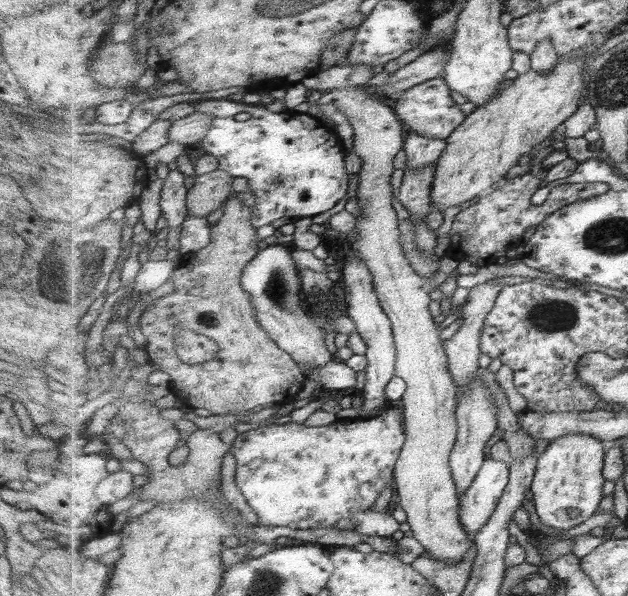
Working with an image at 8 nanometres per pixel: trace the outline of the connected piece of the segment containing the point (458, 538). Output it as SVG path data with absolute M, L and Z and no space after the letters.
M367 85L323 92L318 104L336 104L349 117L355 130L354 150L363 164L358 172L361 181L357 192L363 204L363 214L358 216L358 238L352 248L372 271L381 305L393 324L397 348L395 373L407 382L407 391L399 403L407 440L395 466L398 504L407 515L413 537L426 548L424 555L440 562L458 564L473 539L460 521L460 490L450 466L459 429L456 414L458 386L449 369L440 329L430 314L430 291L446 282L448 274L440 271L433 278L420 276L406 259L400 244L401 220L392 208L392 192L396 196L398 190L388 181L396 170L396 154L404 150L407 133L401 118L390 106L382 104L381 98L376 97Z

